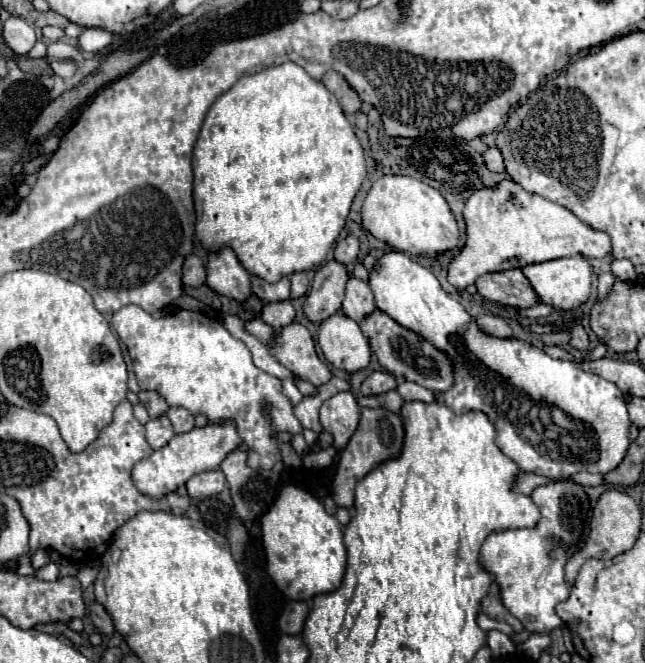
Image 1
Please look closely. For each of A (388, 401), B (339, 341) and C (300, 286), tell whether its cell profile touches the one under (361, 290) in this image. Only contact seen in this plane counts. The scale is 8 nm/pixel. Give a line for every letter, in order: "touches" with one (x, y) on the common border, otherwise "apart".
A: apart
B: touches (349, 316)
C: apart

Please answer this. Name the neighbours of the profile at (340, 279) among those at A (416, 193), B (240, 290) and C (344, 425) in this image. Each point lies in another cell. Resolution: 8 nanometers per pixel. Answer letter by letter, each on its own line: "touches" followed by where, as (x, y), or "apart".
A: apart
B: apart
C: apart

